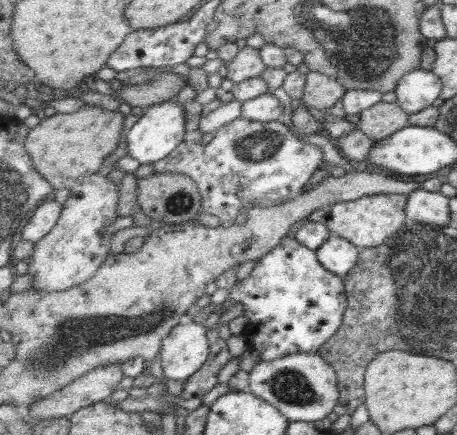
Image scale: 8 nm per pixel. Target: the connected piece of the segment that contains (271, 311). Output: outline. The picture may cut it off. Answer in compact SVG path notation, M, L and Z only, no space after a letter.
M288 236L260 260L248 278L237 281L230 301L244 305L250 323L243 335L265 361L294 353L319 353L342 329L350 305L345 276L331 271L319 259L318 250Z

